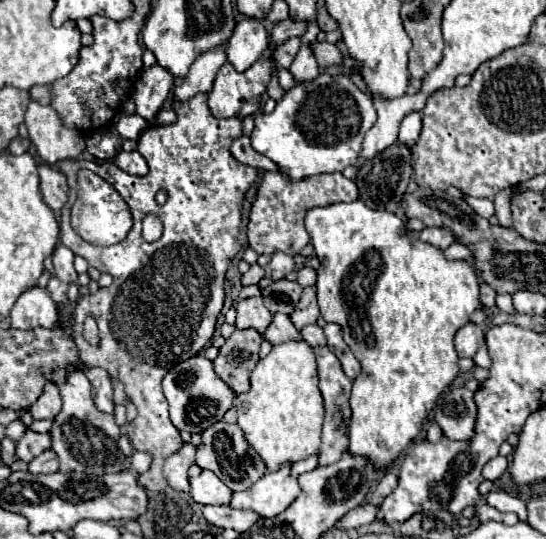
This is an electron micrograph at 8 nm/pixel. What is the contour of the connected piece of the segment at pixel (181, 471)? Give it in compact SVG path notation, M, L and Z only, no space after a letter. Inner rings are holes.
M184 443L176 453L172 453L164 463L164 477L170 487L178 493L190 489L188 485L188 467L194 463L196 447L192 443Z

